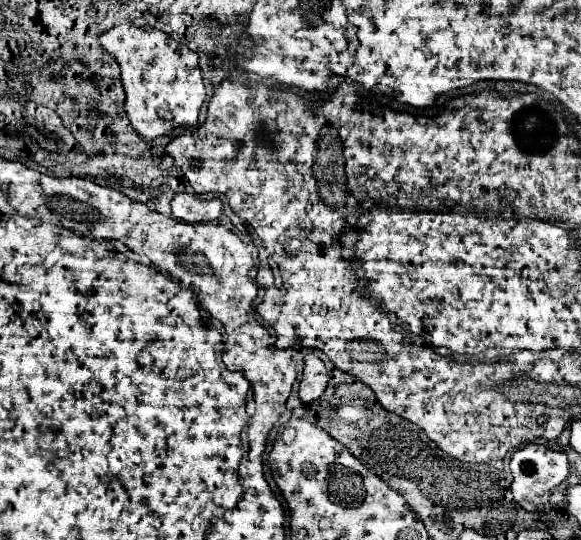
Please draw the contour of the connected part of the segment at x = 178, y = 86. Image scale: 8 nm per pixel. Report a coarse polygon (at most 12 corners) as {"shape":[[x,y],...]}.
{"shape":[[127,23],[99,43],[143,139],[197,127],[195,51]]}

